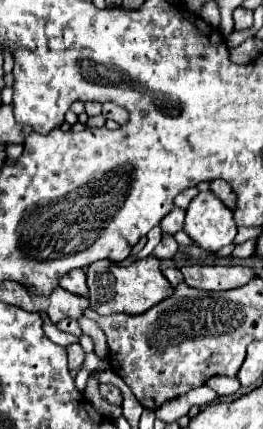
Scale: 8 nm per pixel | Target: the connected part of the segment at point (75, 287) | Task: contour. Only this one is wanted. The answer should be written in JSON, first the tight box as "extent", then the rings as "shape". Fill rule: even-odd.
{"extent":[59,268,87,296],"shape":[[[77,268],[77,270],[71,270],[69,274],[65,274],[59,282],[59,286],[71,294],[77,294],[77,296],[87,296],[87,284],[85,284],[85,270]]]}

